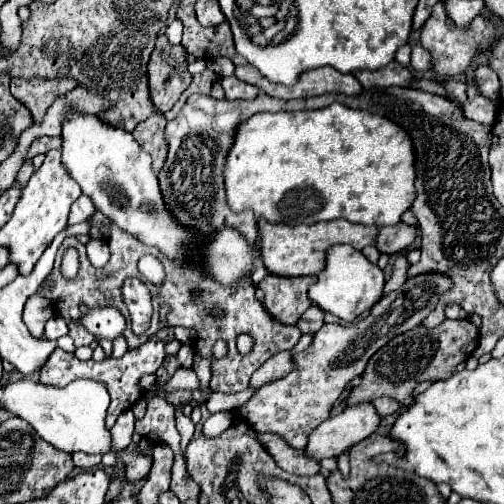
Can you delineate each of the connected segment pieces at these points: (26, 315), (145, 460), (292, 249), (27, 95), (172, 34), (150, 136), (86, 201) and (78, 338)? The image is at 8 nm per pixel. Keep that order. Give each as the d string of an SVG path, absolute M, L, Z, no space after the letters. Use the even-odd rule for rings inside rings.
M33 295L23 309L23 321L27 323L27 329L29 333L33 333L33 337L43 337L43 327L53 315L55 309L51 307L51 303L39 295Z
M119 449L117 457L125 463L125 475L129 483L139 483L149 477L151 467L153 467L153 457L145 455L141 451L129 451L129 449Z
M257 217L257 229L259 229L259 237L261 237L261 241L259 241L261 261L271 275L279 275L279 277L319 275L319 271L325 267L325 251L331 245L347 243L361 251L367 245L375 245L375 235L377 235L377 227L357 225L357 223L351 223L345 219L337 219L331 223L289 227L283 223L269 223L267 219Z
M15 77L10 80L11 93L29 107L35 121L43 119L45 111L51 107L55 97L59 97L75 87L77 87L77 81L73 81L71 77L59 77L59 79L41 79L41 77L21 79L21 77Z
M175 19L175 21L171 21L171 25L167 27L167 31L165 31L165 37L167 37L167 41L171 43L171 45L179 45L181 43L181 23Z
M153 113L149 119L141 121L135 131L133 137L135 141L153 157L153 169L161 169L165 163L165 155L167 155L167 143L163 137L165 131L165 117L159 113Z
M81 195L81 197L73 203L73 207L71 207L66 227L89 219L93 213L95 213L95 205L91 203L91 199L89 199L87 195Z
M75 321L69 323L69 335L75 339L75 347L89 345L89 343L95 339L83 325L79 325L79 323L75 323Z

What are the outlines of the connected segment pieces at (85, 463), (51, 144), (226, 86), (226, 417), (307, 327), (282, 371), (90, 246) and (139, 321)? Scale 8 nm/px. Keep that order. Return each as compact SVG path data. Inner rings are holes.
M75 453L73 455L73 463L79 469L93 469L101 465L101 455L83 455L83 453Z
M39 137L39 139L35 139L35 141L31 143L31 147L27 149L25 161L33 159L33 157L39 155L39 153L47 153L47 151L59 149L59 147L61 147L61 139L59 139L59 137Z
M223 77L221 79L221 85L223 85L223 91L225 91L225 99L227 101L235 101L235 99L253 99L257 97L259 89L253 87L253 85L247 85L243 81L239 81L237 77Z
M229 411L213 413L213 415L203 423L203 435L205 435L205 437L217 437L217 435L221 435L225 429L229 429L231 423L233 423L233 413L229 413Z
M313 305L305 311L305 315L297 323L297 327L301 329L303 335L307 335L307 333L309 335L315 335L317 329L321 329L321 325L323 325L323 311L321 309L315 309Z
M281 351L277 355L273 355L265 365L261 365L253 375L251 375L251 383L249 387L251 389L261 389L261 385L267 385L271 381L277 381L281 377L285 377L291 369L293 369L293 363L291 363L293 355L289 351Z
M91 239L87 245L87 257L93 267L103 267L109 261L109 245L105 239Z
M129 277L121 285L123 301L131 315L131 329L135 335L141 335L149 329L151 323L151 293L149 287L135 277Z

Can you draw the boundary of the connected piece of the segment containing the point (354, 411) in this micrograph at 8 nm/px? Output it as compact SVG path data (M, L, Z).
M369 401L349 405L339 415L323 421L311 435L305 453L321 461L325 457L337 457L349 447L357 445L365 437L377 431L381 425L381 415Z

